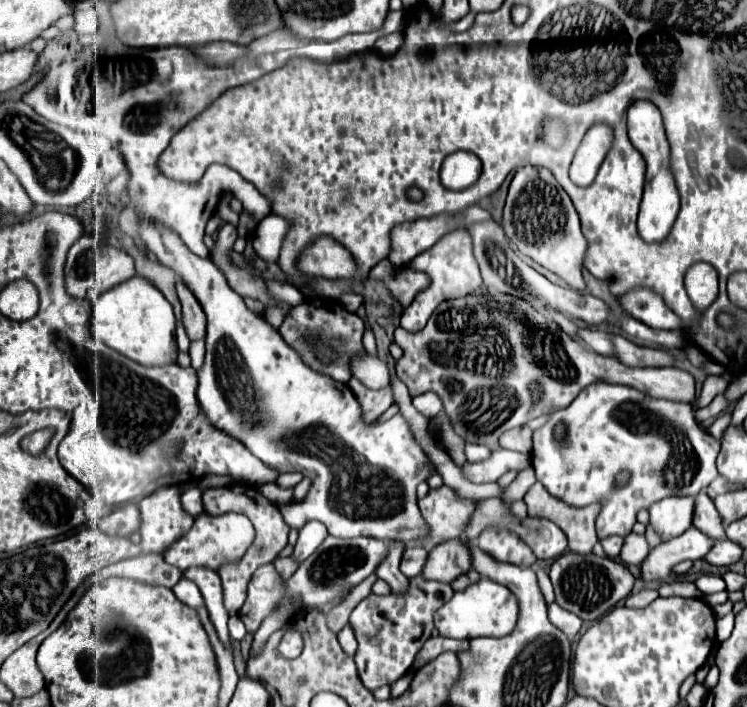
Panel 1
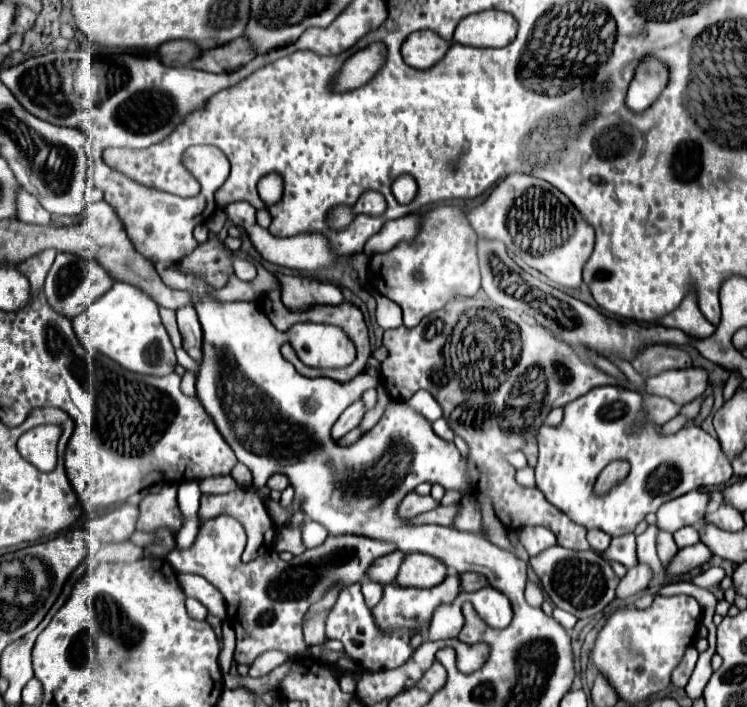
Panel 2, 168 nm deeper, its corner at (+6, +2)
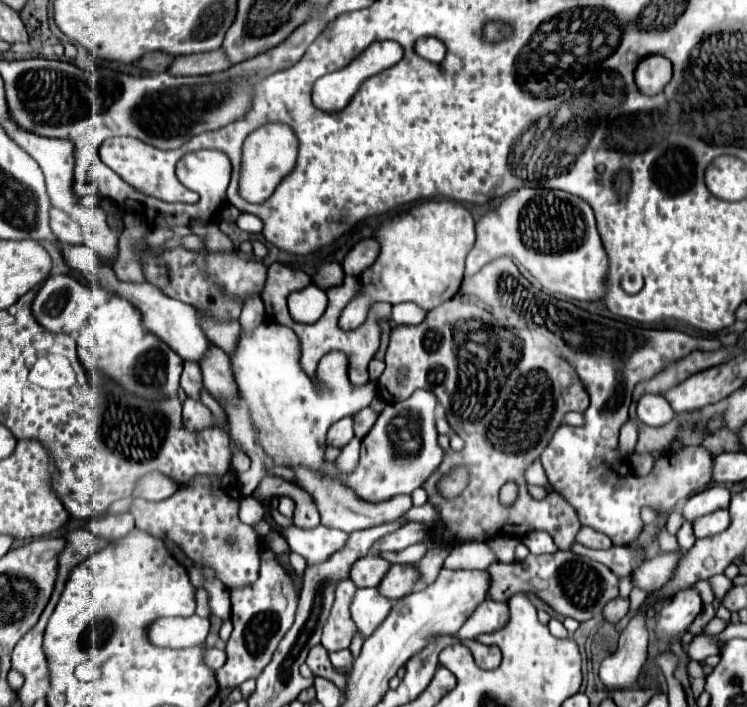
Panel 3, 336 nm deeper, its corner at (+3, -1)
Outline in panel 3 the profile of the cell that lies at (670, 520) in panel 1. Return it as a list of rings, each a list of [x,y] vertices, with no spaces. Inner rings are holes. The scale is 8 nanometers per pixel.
[[[712,485],[710,489],[704,489],[696,495],[692,495],[684,507],[682,507],[682,513],[686,517],[686,521],[694,521],[696,517],[702,517],[710,511],[716,511],[716,509],[728,509],[730,505],[730,491],[726,487],[720,487],[720,485]]]

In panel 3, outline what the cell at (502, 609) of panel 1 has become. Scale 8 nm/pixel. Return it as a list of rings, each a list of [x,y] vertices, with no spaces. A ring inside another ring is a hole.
[[[486,599],[478,611],[474,611],[468,621],[456,633],[460,639],[476,639],[480,633],[492,633],[508,623],[508,605]]]

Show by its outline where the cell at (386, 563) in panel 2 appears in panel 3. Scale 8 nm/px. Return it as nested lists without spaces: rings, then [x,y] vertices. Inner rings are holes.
[[[366,555],[350,569],[350,581],[356,583],[356,587],[378,587],[388,569],[390,563],[380,555]]]

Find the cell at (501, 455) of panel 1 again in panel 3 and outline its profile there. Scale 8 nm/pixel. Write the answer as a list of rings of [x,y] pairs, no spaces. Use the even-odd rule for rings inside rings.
[[[540,461],[532,463],[526,471],[526,481],[530,485],[548,485],[548,479],[546,479],[546,473],[544,473],[544,467],[540,465]]]

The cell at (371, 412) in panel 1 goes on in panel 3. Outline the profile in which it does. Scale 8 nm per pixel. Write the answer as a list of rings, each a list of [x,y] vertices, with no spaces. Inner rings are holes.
[[[344,417],[340,421],[336,421],[330,429],[328,429],[328,435],[326,435],[326,445],[332,445],[332,447],[338,447],[342,449],[352,437],[354,437],[354,429],[352,429],[352,417]]]

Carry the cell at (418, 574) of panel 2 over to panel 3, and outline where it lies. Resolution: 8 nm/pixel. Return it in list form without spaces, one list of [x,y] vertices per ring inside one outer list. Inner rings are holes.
[[[392,565],[390,575],[382,579],[382,587],[378,587],[378,591],[388,599],[400,599],[406,593],[412,593],[416,579],[418,573],[414,571],[412,565]]]

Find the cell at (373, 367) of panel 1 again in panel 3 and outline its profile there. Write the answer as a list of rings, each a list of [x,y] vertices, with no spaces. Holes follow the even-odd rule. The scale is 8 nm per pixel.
[[[364,407],[362,411],[358,411],[358,413],[354,415],[354,435],[356,435],[358,439],[362,439],[362,437],[372,429],[376,417],[378,417],[378,415],[376,415],[370,407]]]

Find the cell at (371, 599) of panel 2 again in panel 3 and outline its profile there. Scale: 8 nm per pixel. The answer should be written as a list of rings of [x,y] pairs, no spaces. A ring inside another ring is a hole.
[[[358,589],[358,595],[354,595],[354,603],[350,605],[350,613],[358,631],[366,639],[388,617],[390,601],[384,599],[376,589]]]

